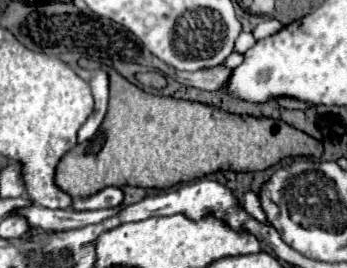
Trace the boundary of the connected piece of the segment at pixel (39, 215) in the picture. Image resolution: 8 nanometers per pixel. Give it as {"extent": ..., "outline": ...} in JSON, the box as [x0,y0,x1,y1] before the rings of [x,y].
{"extent":[16,203,126,231],"outline":[[[32,203],[32,207],[16,211],[16,213],[26,217],[28,223],[40,231],[70,231],[70,229],[82,229],[86,225],[96,225],[98,221],[104,221],[106,217],[114,217],[114,213],[120,213],[122,209],[126,209],[124,203],[114,209],[100,209],[100,211],[46,209]]]}

